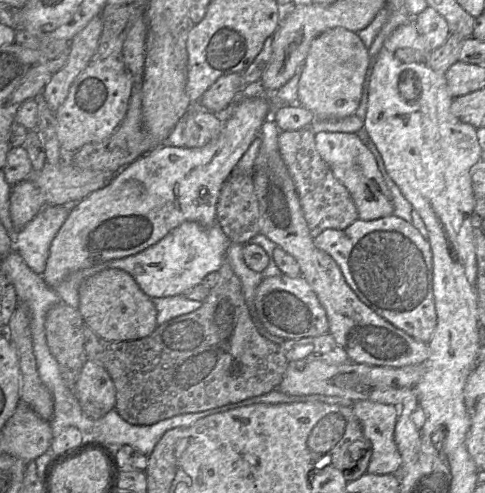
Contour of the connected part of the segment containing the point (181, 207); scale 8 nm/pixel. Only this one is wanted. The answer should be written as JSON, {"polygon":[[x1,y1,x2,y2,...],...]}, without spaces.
{"polygon":[[260,85,239,100,231,116,224,122,219,136,199,148,161,145,140,156,118,173,104,188,78,201,53,239,42,277,55,289,72,273,101,263,137,254,154,245,174,228,186,221,210,227,216,222,216,204,224,182,252,141,260,135,261,127,271,113,269,95]]}

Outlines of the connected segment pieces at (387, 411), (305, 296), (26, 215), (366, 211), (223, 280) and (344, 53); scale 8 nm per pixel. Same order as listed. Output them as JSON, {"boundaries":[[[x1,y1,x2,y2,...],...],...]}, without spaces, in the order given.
{"boundaries":[[[357,401,352,410,365,438,371,443,372,455,368,474,397,474,402,459,394,439,399,407,370,401]],[[281,274,265,278,255,295,257,316,273,335,283,339,317,337,329,333,327,314,317,295,303,277,292,278]],[[30,179,12,186,10,192,10,216,15,231,23,229,45,206,39,188]],[[321,131,315,134,315,146,335,178,347,189,360,220,376,220,393,215,394,206,391,193,377,167,373,154,357,133]],[[226,260,219,268,218,275,219,279,217,283,210,290,209,295,202,302,199,309,158,325,156,329,147,337,129,341,107,341,99,337,87,325,84,324,84,349,87,359,93,360,104,367,110,375,115,386,115,409,118,414,128,423,133,425,150,425,176,415,202,412,230,403,240,402,252,397,267,394,273,389,277,388,280,384,288,365,287,359,283,354,280,345,266,339,258,332,246,305,241,282]],[[335,27,321,33,311,42,299,70,298,104,310,110,315,118,341,119,354,115,361,100,369,62,368,48,357,32]]]}

